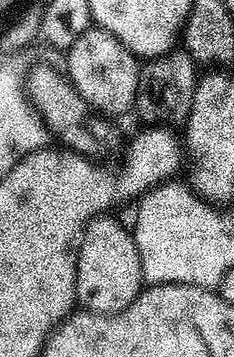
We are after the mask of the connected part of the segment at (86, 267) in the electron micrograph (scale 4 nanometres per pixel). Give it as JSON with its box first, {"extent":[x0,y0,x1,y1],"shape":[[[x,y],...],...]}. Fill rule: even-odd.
{"extent":[75,214,145,316],"shape":[[[104,214],[96,216],[94,220],[87,223],[87,229],[79,247],[77,282],[75,283],[75,299],[78,307],[89,312],[100,312],[106,316],[125,310],[125,306],[129,306],[129,302],[136,300],[145,287],[141,258],[135,245],[132,229],[128,225],[126,228],[121,221],[114,220],[113,217],[114,215]]]}

